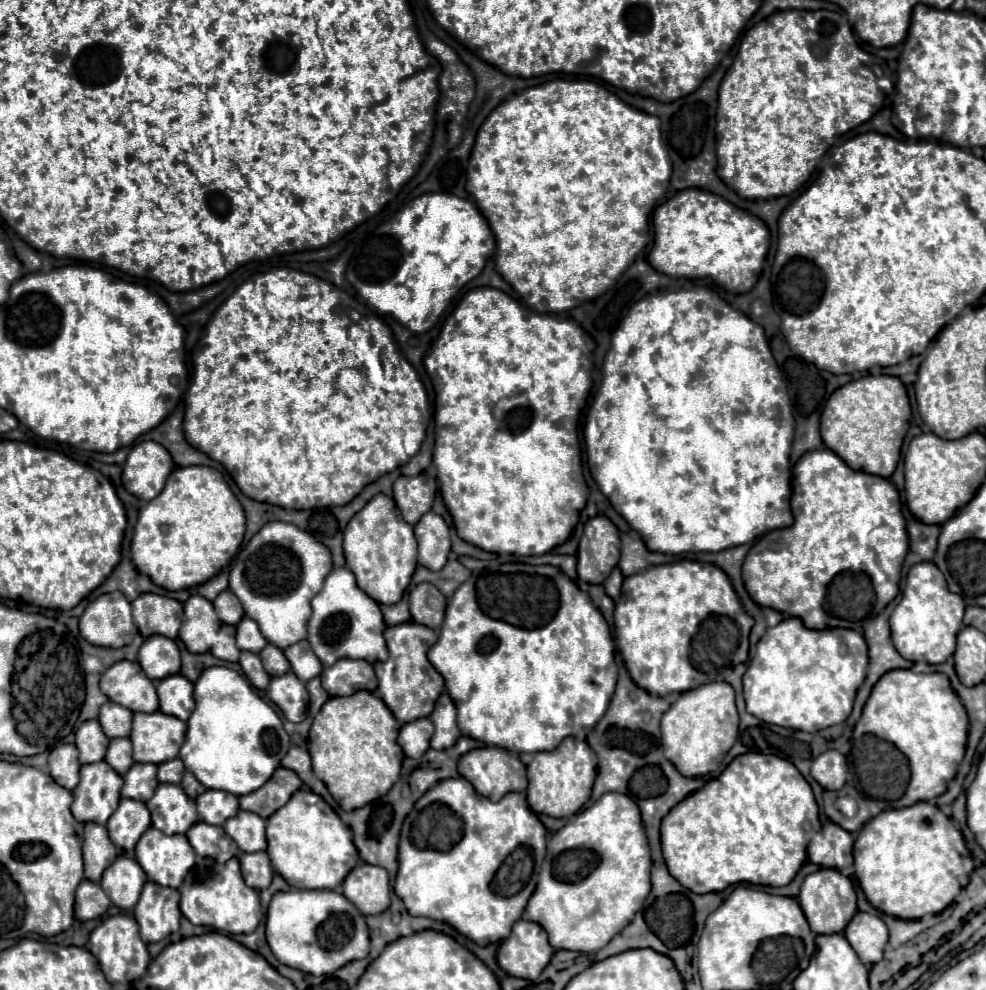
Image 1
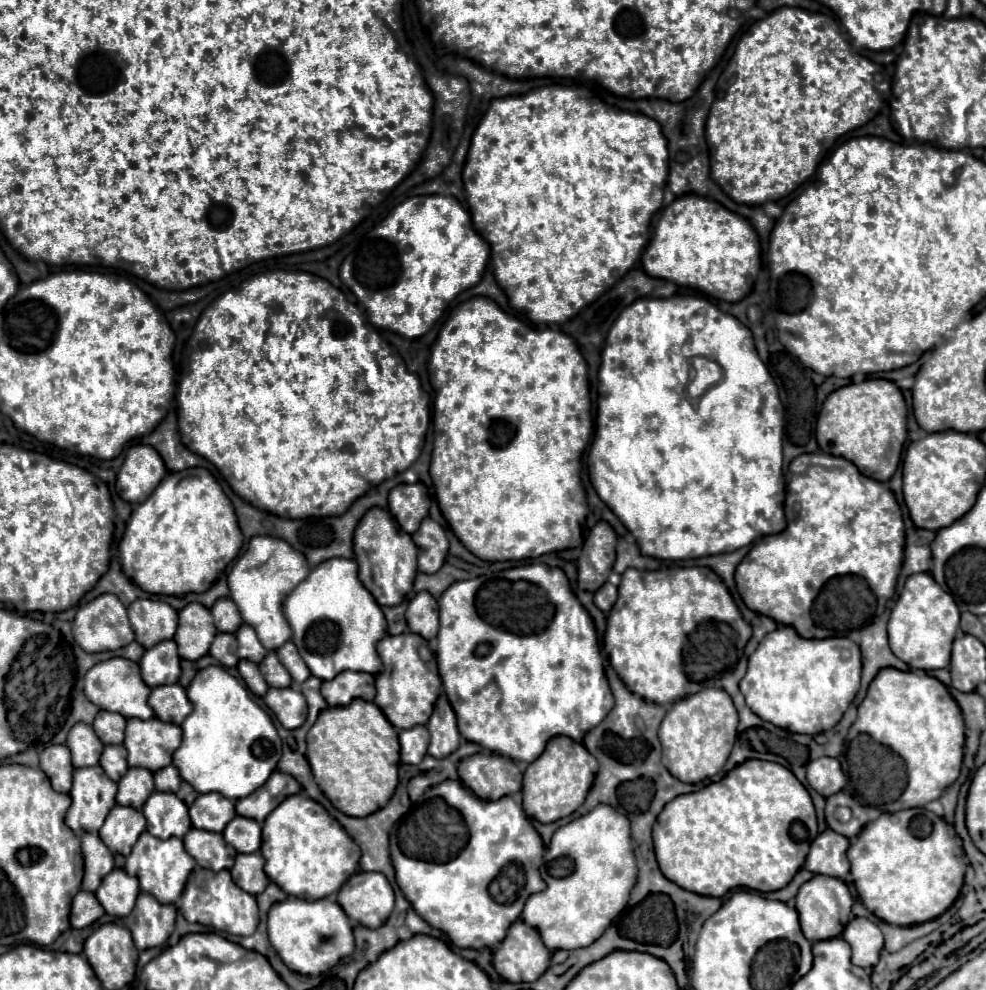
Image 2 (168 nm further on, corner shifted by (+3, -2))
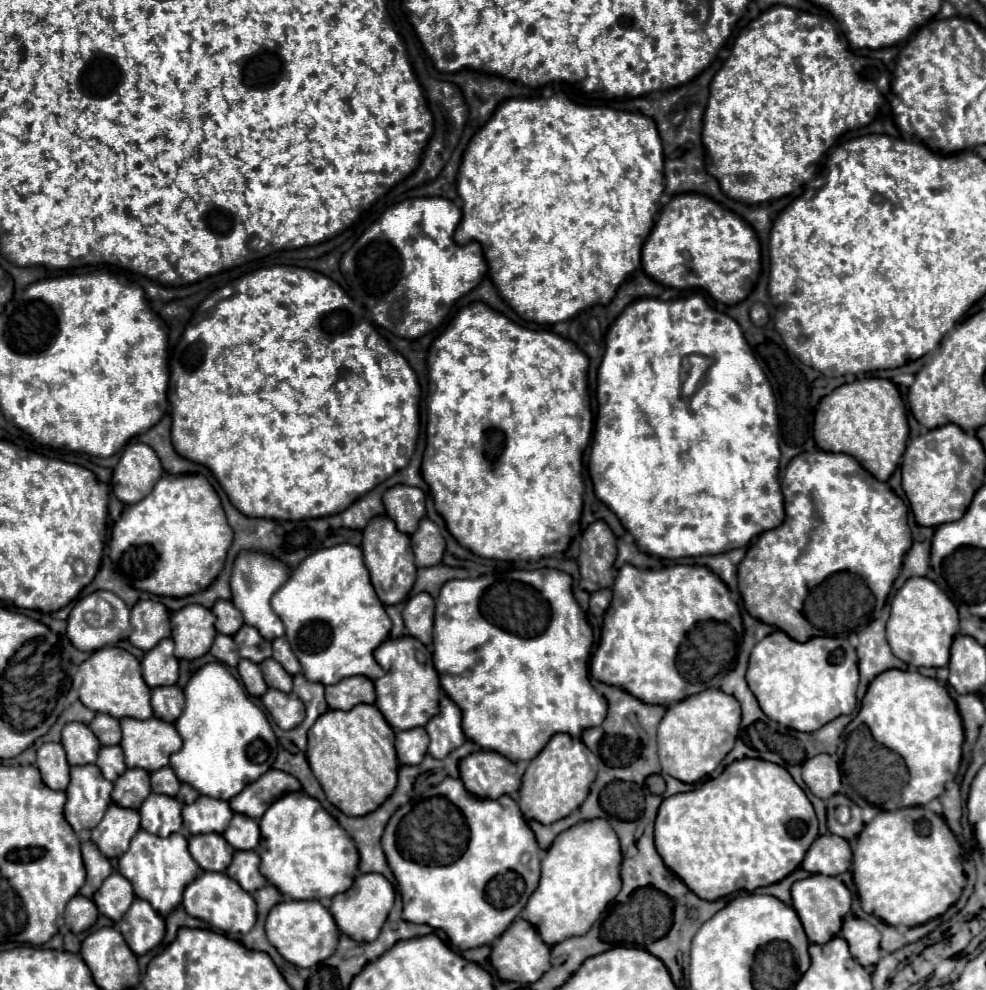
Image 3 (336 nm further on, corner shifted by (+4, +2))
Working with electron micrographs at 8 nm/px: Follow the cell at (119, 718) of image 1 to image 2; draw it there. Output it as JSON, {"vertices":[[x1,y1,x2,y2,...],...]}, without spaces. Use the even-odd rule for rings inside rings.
{"vertices":[[99,711,93,721,93,729,105,745,123,743,125,725,127,725,127,719,119,713,111,713,111,711]]}

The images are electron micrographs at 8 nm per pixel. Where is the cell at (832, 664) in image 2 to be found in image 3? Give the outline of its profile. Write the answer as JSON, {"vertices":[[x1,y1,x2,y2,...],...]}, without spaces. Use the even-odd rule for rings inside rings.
{"vertices":[[774,631,772,635,764,637,750,655,750,667,746,673,746,681,756,695,760,709,772,719,778,721,787,729,812,733,822,725,834,721,836,717,850,715,856,707,856,689,858,689,858,657,854,647,848,639,834,639,834,637,812,637,806,643,798,643,790,639,782,631],[844,645,844,661,836,659,836,653,842,651]]}

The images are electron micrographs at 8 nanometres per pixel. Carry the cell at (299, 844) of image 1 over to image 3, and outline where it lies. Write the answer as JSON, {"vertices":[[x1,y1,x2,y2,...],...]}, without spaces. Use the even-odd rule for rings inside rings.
{"vertices":[[296,791,296,793,288,793,286,797,280,797,274,805,270,805,270,809,264,813,264,817,260,819,260,845,258,845,258,855,262,859,260,863,260,873,274,885,278,887,278,891,288,897,288,899,324,899,324,897,334,897,334,893,342,893,346,889,350,889,350,885,354,883,356,871,358,871,358,849,354,845,354,841,348,837,348,833,338,825,338,821,310,795,306,795,304,791]]}

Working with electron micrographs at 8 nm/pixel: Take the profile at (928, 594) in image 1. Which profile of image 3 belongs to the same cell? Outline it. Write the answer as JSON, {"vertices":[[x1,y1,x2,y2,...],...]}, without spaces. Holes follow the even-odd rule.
{"vertices":[[912,577,894,595,890,619,886,623,886,639,892,653,906,665,944,667,950,659,950,645,959,632,957,605,930,579]]}

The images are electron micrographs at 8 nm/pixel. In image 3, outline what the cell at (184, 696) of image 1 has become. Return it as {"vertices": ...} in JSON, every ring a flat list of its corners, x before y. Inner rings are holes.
{"vertices":[[178,685,152,689,152,709,154,715,166,723,174,723,184,709,184,695]]}

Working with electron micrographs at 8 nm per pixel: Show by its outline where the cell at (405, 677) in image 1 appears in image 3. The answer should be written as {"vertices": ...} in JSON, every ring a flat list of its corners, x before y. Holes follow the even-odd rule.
{"vertices":[[398,637,398,639,388,639,384,641,376,651,374,657,378,665,386,671,384,677,376,679,376,707,384,715,384,719,390,723,392,729,414,729,414,727,424,727,434,713,438,713,438,699,440,699,440,679,430,663,430,655,426,647,410,637],[422,651,426,655,426,661,420,663,416,659,416,653]]}

